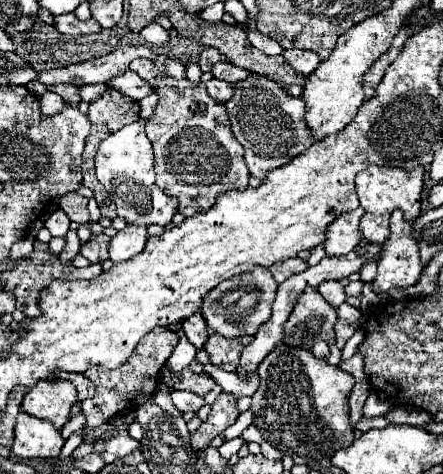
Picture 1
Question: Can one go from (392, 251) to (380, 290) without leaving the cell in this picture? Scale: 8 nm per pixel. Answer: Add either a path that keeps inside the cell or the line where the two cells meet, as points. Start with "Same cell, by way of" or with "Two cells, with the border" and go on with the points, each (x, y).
Same cell, by way of (382, 271)

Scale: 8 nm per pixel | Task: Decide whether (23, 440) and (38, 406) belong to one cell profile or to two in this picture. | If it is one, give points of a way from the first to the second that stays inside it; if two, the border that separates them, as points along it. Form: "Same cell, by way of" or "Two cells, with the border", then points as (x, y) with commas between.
Two cells, with the border (21, 412), (29, 413), (31, 416), (38, 417), (38, 419), (50, 421), (50, 423), (52, 423), (52, 425), (57, 430), (60, 430)

